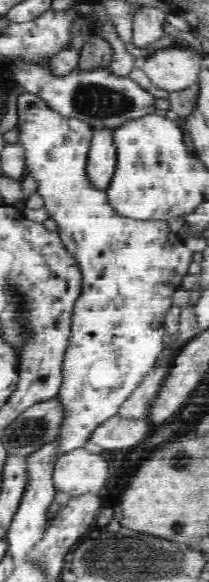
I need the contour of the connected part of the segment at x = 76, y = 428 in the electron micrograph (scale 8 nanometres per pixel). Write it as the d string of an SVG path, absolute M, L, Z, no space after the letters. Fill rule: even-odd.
M30 93L21 94L18 97L18 119L20 125L20 137L19 140L24 144L26 148L27 158L27 171L28 174L34 177L39 182L38 194L44 197L44 202L47 210L47 214L50 214L50 218L53 218L58 224L58 233L61 234L64 239L65 246L72 252L72 254L78 257L78 263L80 263L82 269L84 288L76 301L73 308L73 315L71 318L71 331L68 339L68 346L64 353L64 358L61 366L61 385L57 394L57 397L62 402L65 408L65 415L63 423L59 428L57 439L55 440L55 447L51 454L50 465L56 469L58 460L64 456L64 454L70 451L82 448L90 442L94 430L102 424L109 416L119 412L119 406L124 402L125 398L136 388L136 385L140 382L140 379L152 368L154 361L158 358L158 355L164 350L163 344L163 320L166 309L172 304L171 297L175 290L180 288L182 278L188 274L188 265L192 262L192 250L189 250L184 244L184 238L180 236L179 232L170 230L166 220L134 220L132 218L124 218L114 212L114 209L109 205L107 201L107 194L105 192L96 192L89 187L86 180L86 168L85 162L89 144L91 138L96 132L87 124L78 120L64 117L60 114L54 113L47 106L47 103L42 98Z

